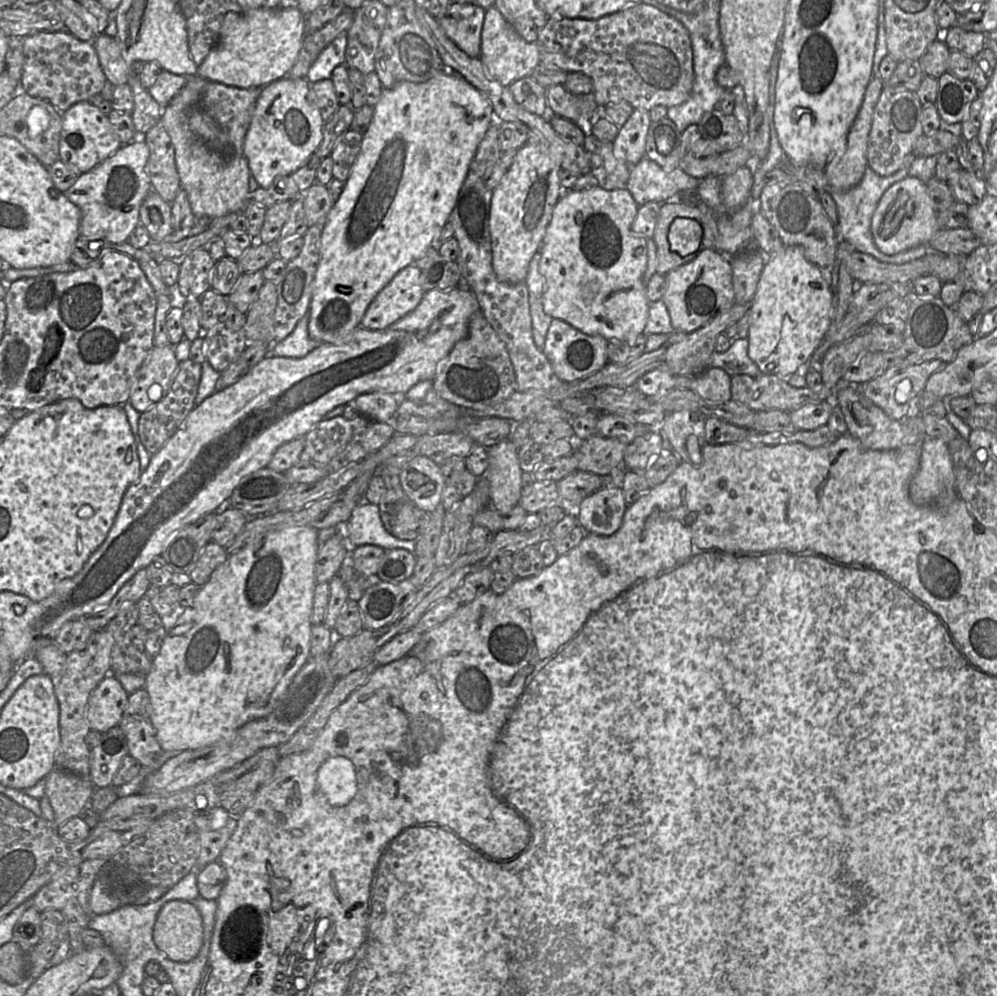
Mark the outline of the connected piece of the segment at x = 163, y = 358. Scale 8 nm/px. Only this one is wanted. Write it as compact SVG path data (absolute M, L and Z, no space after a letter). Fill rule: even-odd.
M154 346L136 372L129 401L140 413L161 400L171 388L179 366L174 346Z

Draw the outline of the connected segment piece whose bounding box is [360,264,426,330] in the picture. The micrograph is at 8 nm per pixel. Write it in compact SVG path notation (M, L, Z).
M415 264L406 266L376 295L368 306L360 326L369 330L382 330L412 312L421 302L425 290L421 285L421 269Z

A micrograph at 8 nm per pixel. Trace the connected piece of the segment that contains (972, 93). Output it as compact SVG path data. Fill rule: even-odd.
M948 71L938 81L936 107L943 123L945 126L962 124L980 92L971 80L960 79Z

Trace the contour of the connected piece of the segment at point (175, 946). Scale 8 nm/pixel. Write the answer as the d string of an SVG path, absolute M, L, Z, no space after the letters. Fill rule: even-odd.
M173 900L159 912L153 930L154 943L174 962L194 959L204 939L203 919L192 902Z

